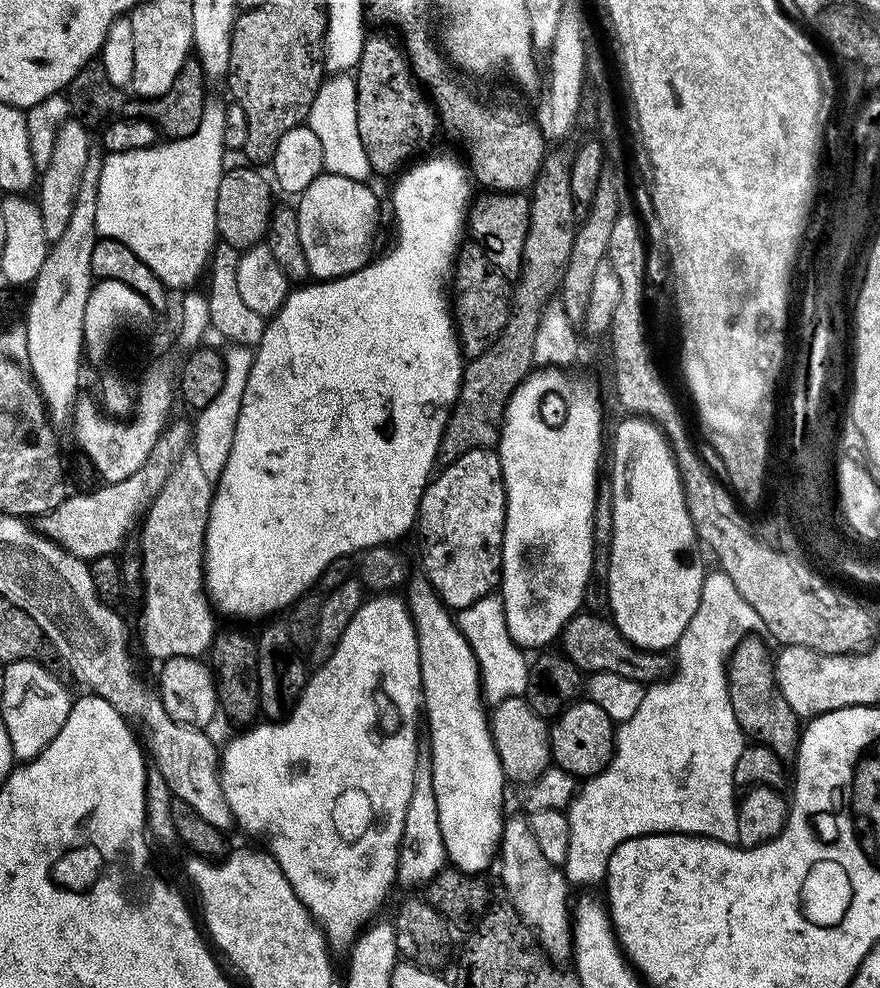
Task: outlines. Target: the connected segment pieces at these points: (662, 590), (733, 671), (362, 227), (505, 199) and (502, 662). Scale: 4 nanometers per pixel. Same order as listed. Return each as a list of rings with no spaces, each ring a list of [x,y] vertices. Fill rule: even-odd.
[[[643,418],[624,419],[628,420],[622,421],[617,426],[616,433],[613,436],[611,433],[610,436],[610,448],[612,444],[612,545],[608,548],[608,604],[612,607],[611,619],[629,644],[640,650],[663,653],[665,650],[675,649],[676,643],[682,638],[682,634],[686,630],[686,626],[690,626],[690,618],[694,618],[694,612],[698,610],[706,567],[704,568],[699,554],[696,553],[698,537],[688,513],[684,487],[680,481],[680,471],[675,458],[672,456],[672,447],[669,446],[668,439],[660,431],[660,427],[653,424],[651,420]]]
[[[753,634],[738,642],[726,665],[734,718],[755,743],[769,748],[780,760],[792,762],[796,759],[796,748],[800,744],[802,724],[776,685],[773,653],[768,653],[767,646],[760,639],[759,635]]]
[[[324,172],[305,192],[299,193],[300,204],[295,205],[298,222],[298,238],[302,242],[302,250],[306,250],[306,262],[309,273],[317,281],[337,280],[343,276],[354,274],[359,268],[369,263],[372,252],[372,239],[376,236],[376,223],[380,220],[380,204],[369,185],[363,180],[346,178],[333,172]]]
[[[488,190],[485,196],[471,201],[466,217],[466,228],[481,248],[487,253],[488,261],[503,276],[516,278],[524,266],[524,247],[528,233],[529,197],[515,196],[512,190]]]
[[[489,594],[478,598],[478,602],[459,609],[454,616],[457,626],[460,627],[460,633],[468,639],[476,660],[480,663],[482,692],[489,705],[500,704],[503,700],[511,702],[523,697],[528,691],[530,667],[529,661],[527,659],[524,661],[525,653],[521,645],[516,643],[511,631],[508,633],[508,616],[504,613],[503,604],[505,601],[497,596]]]

